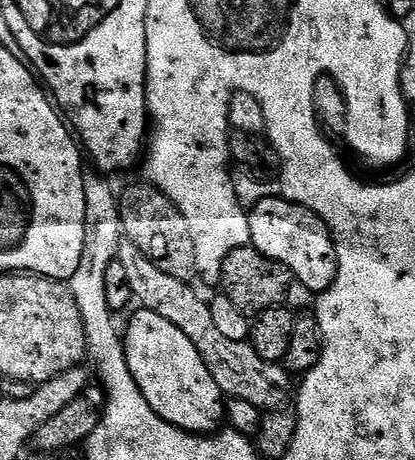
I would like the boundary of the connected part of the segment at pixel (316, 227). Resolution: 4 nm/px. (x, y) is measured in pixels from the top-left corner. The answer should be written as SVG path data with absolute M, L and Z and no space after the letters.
M288 197L278 198L265 199L249 208L249 246L264 253L264 257L272 257L272 261L280 261L280 265L287 267L297 282L299 279L313 293L326 291L338 272L336 249L330 231L320 216L309 211L307 207L293 203Z

